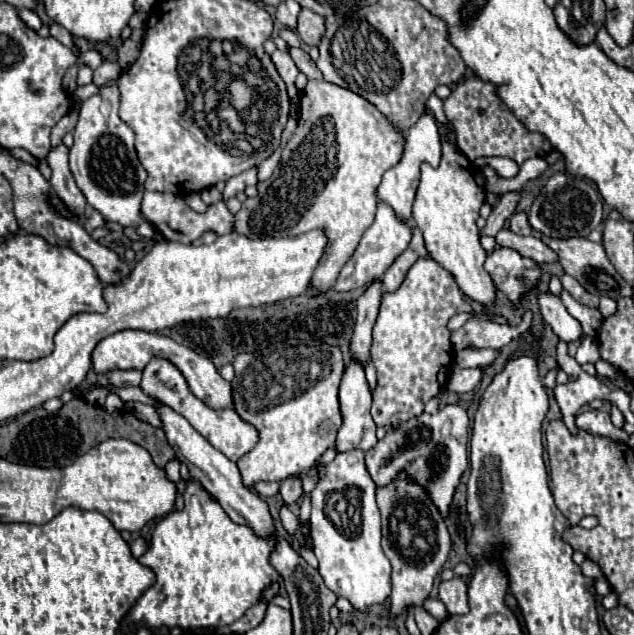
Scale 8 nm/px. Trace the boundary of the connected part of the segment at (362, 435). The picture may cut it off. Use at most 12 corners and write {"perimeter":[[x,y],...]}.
{"perimeter":[[355,358],[345,368],[337,450],[377,444],[371,390]]}

